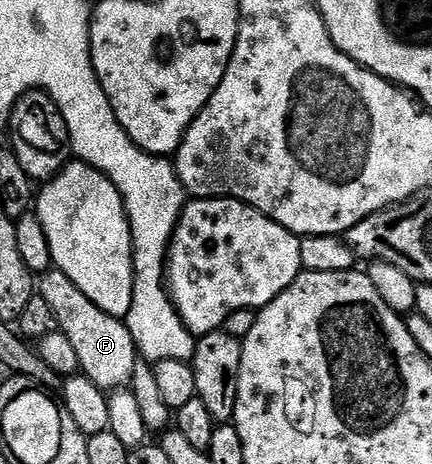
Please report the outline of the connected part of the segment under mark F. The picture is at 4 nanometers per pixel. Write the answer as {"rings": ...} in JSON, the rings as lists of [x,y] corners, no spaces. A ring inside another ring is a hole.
{"rings":[[[53,268],[43,274],[38,281],[39,296],[50,303],[54,315],[58,315],[60,332],[70,339],[74,352],[80,360],[80,373],[89,377],[99,389],[111,391],[125,388],[134,375],[134,367],[138,364],[136,344],[130,335],[127,324],[121,318],[111,317],[102,307],[90,303],[62,270]]]}

